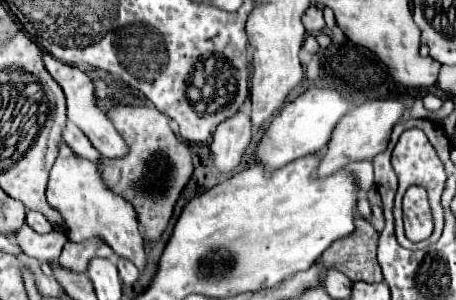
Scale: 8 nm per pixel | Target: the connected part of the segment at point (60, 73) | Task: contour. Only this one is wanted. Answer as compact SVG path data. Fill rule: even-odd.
M45 54L43 58L45 58L45 66L47 66L49 74L57 80L57 84L63 88L63 92L67 96L67 116L69 116L69 120L75 122L83 130L83 134L91 140L91 144L101 152L103 158L121 158L121 156L125 156L129 152L129 146L125 144L121 134L113 128L113 122L97 108L95 98L93 98L95 88L93 88L91 78L85 72L81 72L79 68L75 68L71 64L63 64L61 60L53 58L51 54Z

